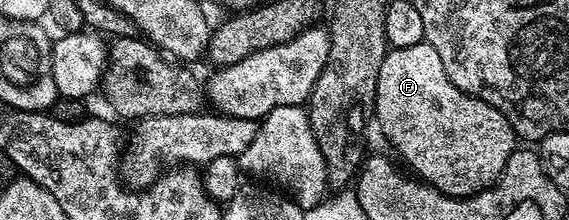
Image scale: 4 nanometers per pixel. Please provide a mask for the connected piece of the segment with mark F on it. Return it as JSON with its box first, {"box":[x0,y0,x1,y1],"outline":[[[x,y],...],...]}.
{"box":[373,43,515,197],"outline":[[[427,43],[408,44],[402,48],[390,47],[382,58],[375,75],[377,89],[373,92],[373,112],[377,115],[377,124],[381,132],[393,143],[393,148],[414,168],[412,171],[424,183],[458,197],[472,189],[480,176],[488,172],[496,173],[510,154],[515,151],[515,133],[499,110],[455,86],[435,54],[435,46]]]}

